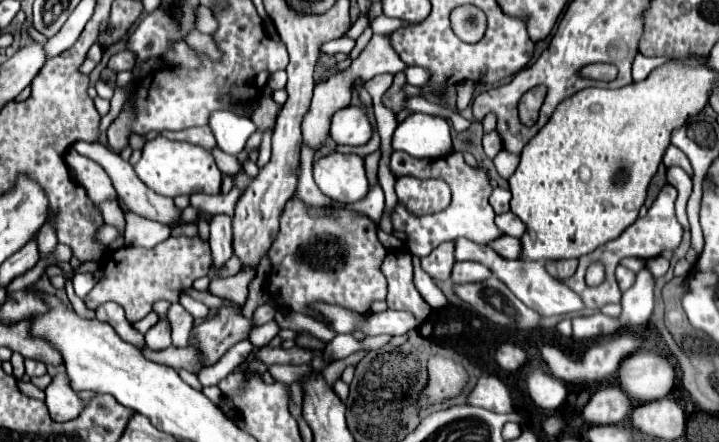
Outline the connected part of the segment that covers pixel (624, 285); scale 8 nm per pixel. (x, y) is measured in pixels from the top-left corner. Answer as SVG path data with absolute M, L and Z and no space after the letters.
M618 265L618 269L616 269L616 279L618 279L620 289L622 289L622 291L628 291L628 289L634 285L636 275L634 275L630 269L626 269L626 267Z

